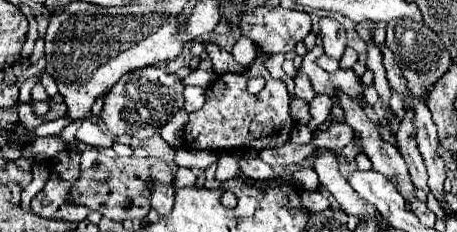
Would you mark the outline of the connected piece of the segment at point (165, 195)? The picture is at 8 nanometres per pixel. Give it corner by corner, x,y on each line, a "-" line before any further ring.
157,182
152,189
151,208
157,210
159,214
169,214
173,208
173,196
175,196
175,188
173,184
163,186
161,182

